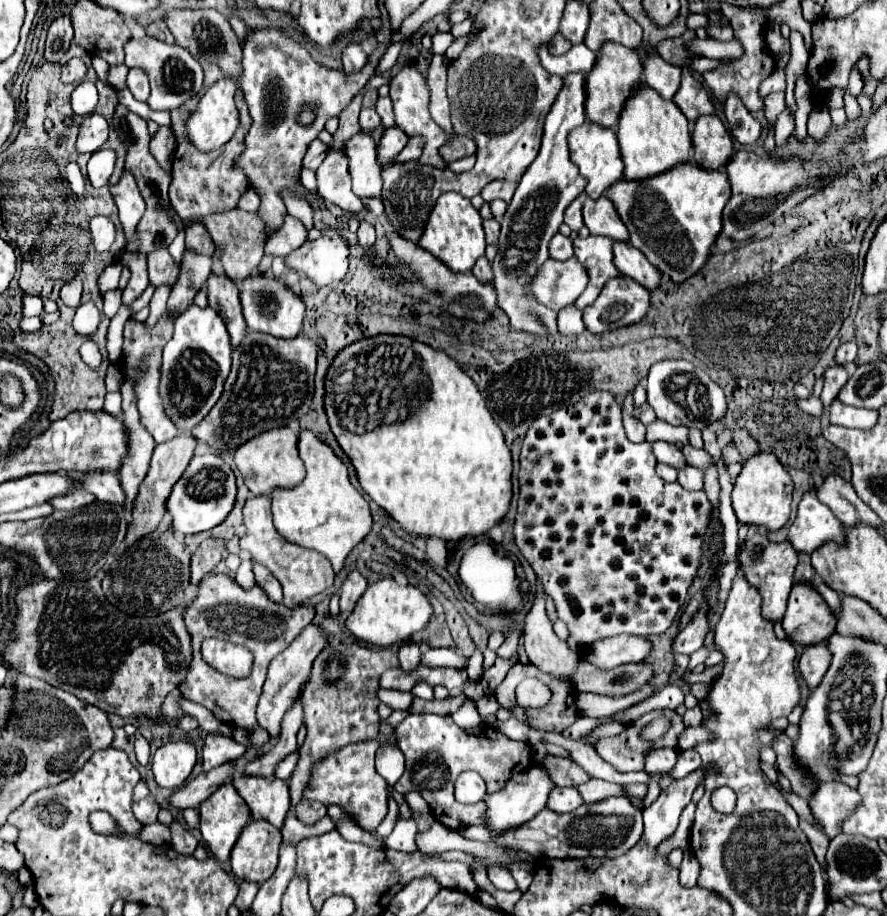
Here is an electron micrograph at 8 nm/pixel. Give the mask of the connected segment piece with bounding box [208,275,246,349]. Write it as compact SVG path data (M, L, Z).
M212 275L208 279L208 301L210 301L210 307L216 309L218 315L224 319L230 335L230 343L236 349L240 341L246 337L246 321L242 317L236 285L228 277Z

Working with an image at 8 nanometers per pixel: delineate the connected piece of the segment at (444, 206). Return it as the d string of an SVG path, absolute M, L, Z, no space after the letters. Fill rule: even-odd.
M444 193L444 197L440 197L440 201L436 203L436 207L428 217L428 223L420 237L420 247L432 253L436 259L440 259L454 273L472 271L476 259L484 255L486 247L482 217L478 209L472 207L470 199L460 197L460 193Z

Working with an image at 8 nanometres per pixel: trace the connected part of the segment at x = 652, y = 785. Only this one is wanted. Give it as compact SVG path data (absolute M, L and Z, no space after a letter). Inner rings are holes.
M658 773L650 774L651 780L650 780L650 783L648 784L648 792L645 798L643 799L644 807L650 806L659 796L661 792L660 776L661 774L658 774Z

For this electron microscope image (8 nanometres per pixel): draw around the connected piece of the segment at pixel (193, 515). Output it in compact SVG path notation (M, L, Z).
M214 453L192 457L188 469L172 489L168 497L168 513L172 515L172 525L180 533L202 533L220 525L232 511L236 501L236 477L230 465Z

